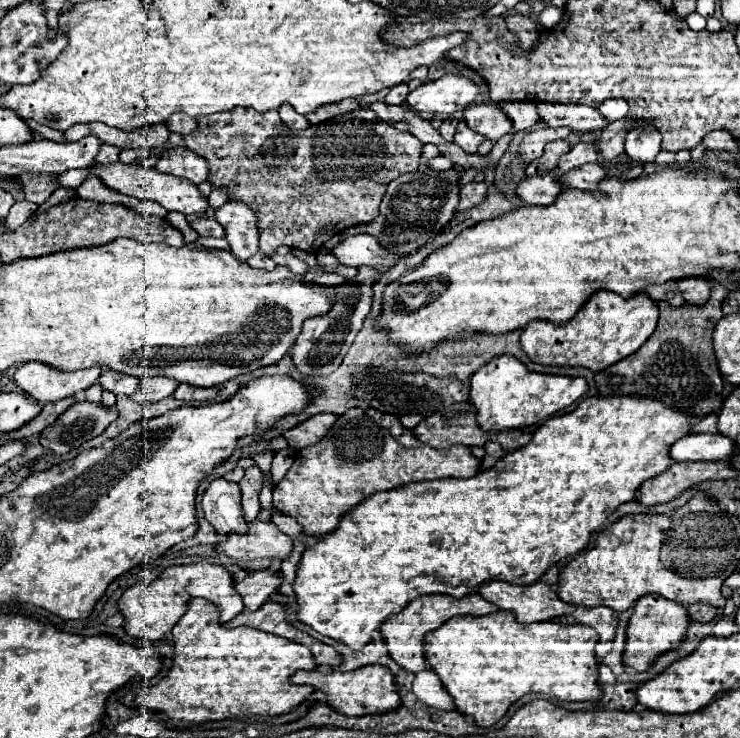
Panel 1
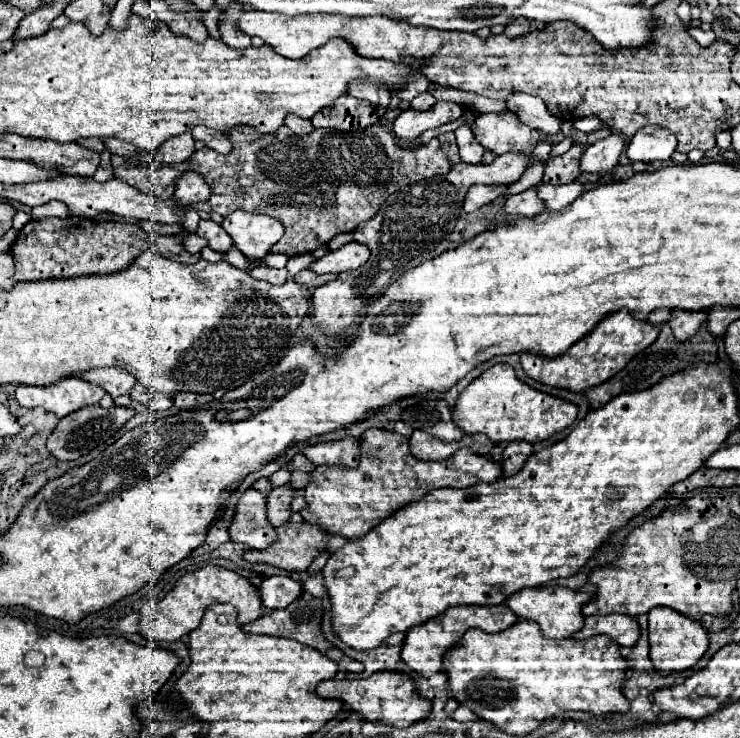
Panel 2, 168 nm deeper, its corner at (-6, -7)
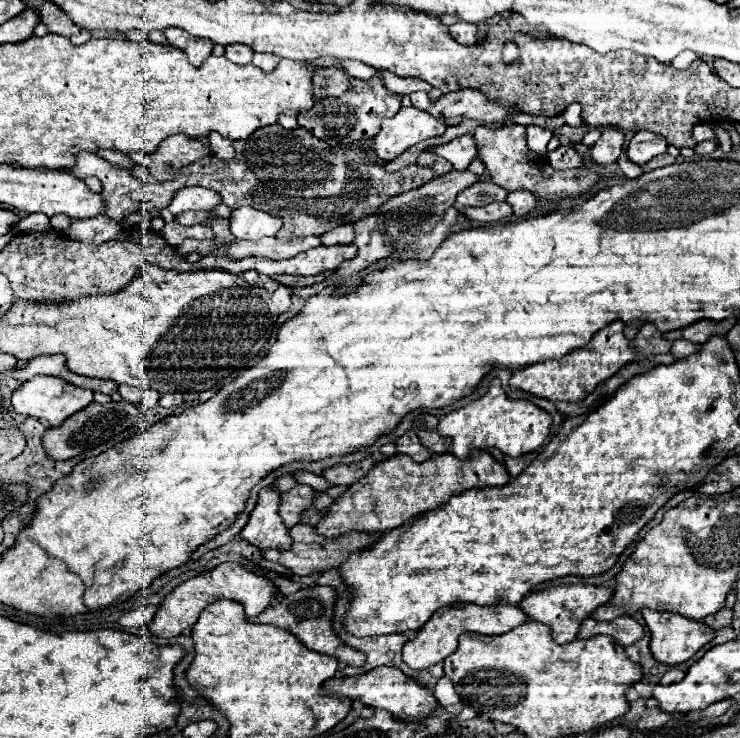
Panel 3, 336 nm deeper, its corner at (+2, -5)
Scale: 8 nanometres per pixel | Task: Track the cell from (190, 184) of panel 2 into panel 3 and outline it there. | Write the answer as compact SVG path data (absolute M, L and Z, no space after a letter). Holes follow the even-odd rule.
M188 187L180 189L170 203L170 213L180 215L184 211L212 211L220 205L220 195L206 187Z

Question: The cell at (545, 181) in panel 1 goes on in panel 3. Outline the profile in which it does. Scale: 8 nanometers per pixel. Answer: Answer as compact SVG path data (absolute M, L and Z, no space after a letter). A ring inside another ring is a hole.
M502 201L502 203L490 203L490 205L474 207L474 209L458 207L458 211L462 215L466 215L468 219L474 219L474 221L480 221L480 223L498 223L502 219L512 217L512 209L510 209L510 205L506 205L506 201Z

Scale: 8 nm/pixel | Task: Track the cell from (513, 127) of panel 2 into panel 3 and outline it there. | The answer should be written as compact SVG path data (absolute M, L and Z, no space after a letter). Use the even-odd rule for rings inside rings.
M508 125L496 131L478 127L474 133L474 141L478 147L478 157L486 165L486 171L490 173L492 183L504 187L506 191L528 189L538 199L564 199L564 197L578 197L588 193L600 179L596 171L590 171L586 167L570 169L570 171L552 169L546 157L540 157L538 153L526 147L526 133L524 133L524 127L520 125Z

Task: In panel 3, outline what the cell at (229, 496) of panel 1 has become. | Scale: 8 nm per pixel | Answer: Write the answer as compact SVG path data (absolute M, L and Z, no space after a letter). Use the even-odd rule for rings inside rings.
M274 487L262 489L258 495L258 503L250 515L250 521L240 531L238 537L262 551L290 549L292 537L288 535L288 527L284 525L278 507L280 507L280 491L276 491Z

